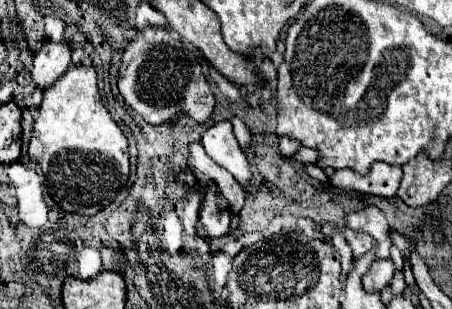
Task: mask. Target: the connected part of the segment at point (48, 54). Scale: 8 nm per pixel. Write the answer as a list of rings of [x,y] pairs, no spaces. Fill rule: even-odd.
[[[44,42],[34,56],[32,80],[38,88],[48,88],[70,68],[70,46],[64,42]]]

